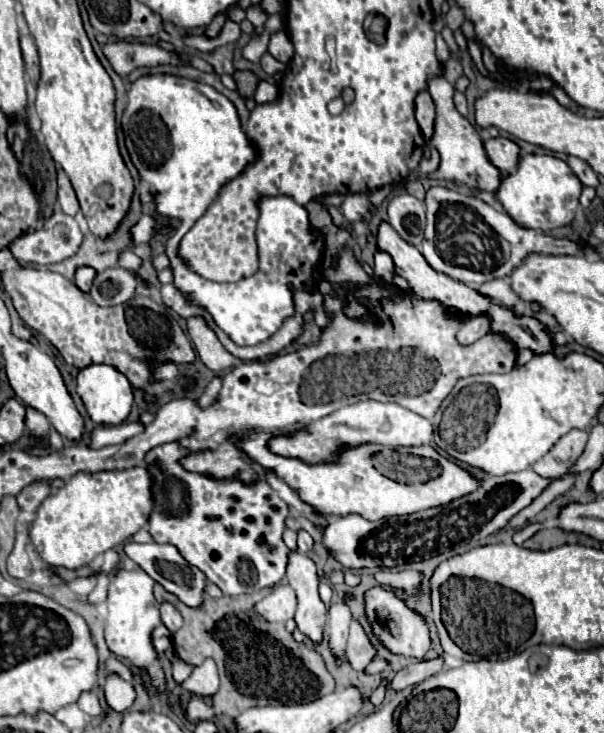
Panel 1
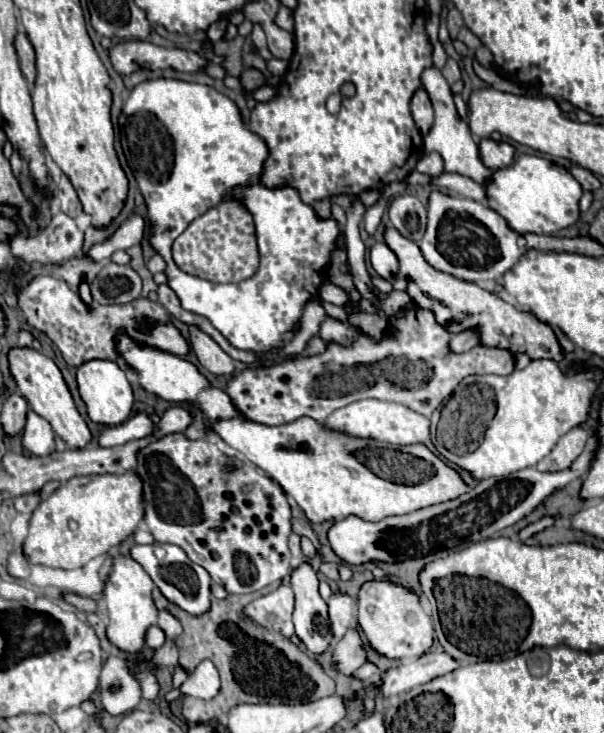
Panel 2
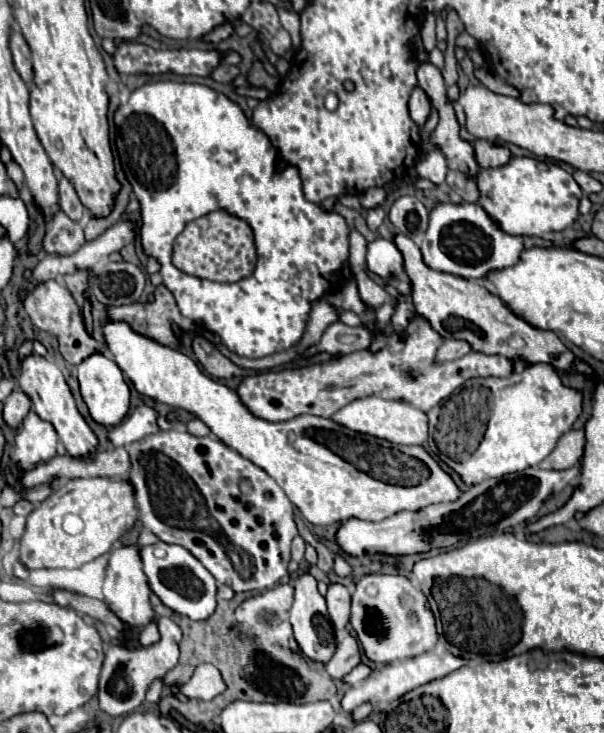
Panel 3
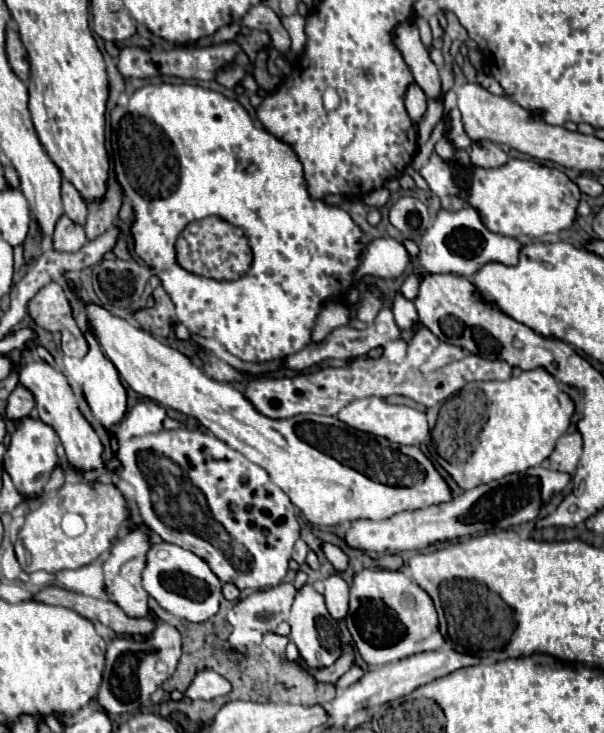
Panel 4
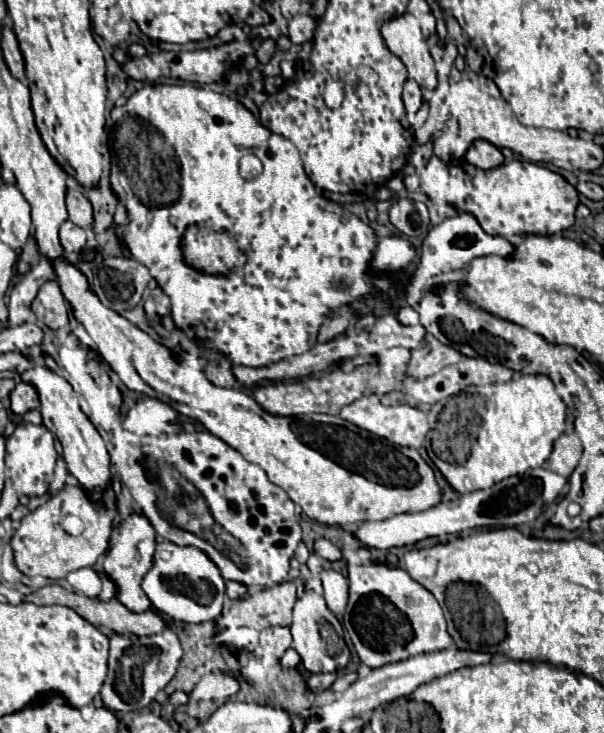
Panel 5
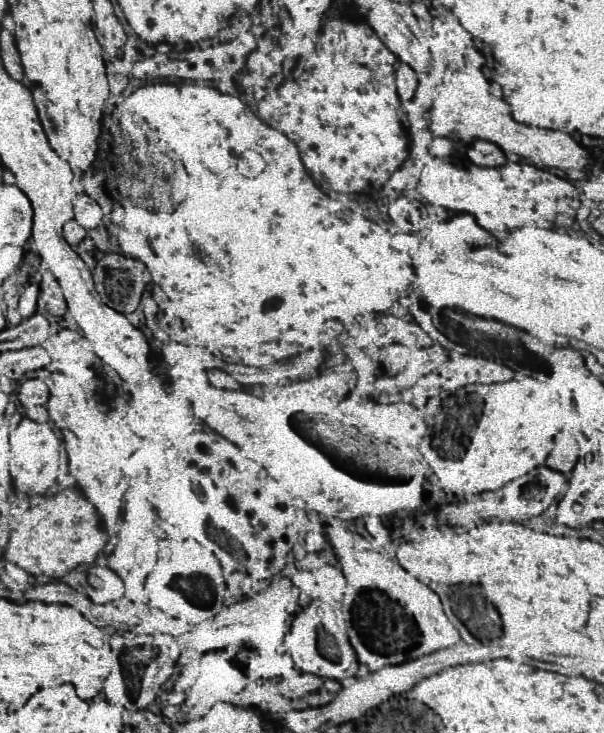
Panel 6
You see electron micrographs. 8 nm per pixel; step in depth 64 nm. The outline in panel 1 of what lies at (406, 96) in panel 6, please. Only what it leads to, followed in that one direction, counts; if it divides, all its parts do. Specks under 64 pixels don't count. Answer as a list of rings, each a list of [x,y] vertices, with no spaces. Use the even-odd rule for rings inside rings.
[[[428,90],[420,92],[416,98],[416,120],[420,124],[420,130],[426,140],[432,138],[434,132],[434,118],[436,118],[436,106]]]

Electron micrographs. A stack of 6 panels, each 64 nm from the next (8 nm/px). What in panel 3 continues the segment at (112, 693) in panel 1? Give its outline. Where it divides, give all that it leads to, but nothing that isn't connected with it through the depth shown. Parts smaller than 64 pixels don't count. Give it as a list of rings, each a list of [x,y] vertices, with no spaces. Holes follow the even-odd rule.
[[[158,618],[156,624],[162,636],[158,644],[152,644],[148,648],[134,648],[134,650],[124,644],[114,644],[106,650],[104,668],[100,674],[100,690],[98,690],[98,702],[106,714],[124,716],[134,712],[144,702],[144,694],[150,682],[156,678],[164,678],[164,674],[176,666],[180,654],[178,642],[182,640],[182,630],[170,618]]]

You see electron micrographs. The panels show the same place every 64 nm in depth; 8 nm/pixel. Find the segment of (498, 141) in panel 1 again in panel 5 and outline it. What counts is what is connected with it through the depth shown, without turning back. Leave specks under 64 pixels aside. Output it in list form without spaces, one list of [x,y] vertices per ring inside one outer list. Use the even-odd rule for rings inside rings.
[[[476,140],[468,152],[466,152],[466,160],[476,166],[476,168],[482,168],[482,170],[490,170],[490,168],[498,168],[500,164],[504,164],[504,156],[502,152],[488,144],[486,140]]]

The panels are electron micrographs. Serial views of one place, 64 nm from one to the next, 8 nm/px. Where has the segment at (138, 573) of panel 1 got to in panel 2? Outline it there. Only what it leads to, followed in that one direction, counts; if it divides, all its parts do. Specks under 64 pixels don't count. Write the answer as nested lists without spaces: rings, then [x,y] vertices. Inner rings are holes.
[[[114,556],[114,570],[104,586],[104,600],[108,604],[110,614],[106,636],[110,644],[114,644],[126,654],[140,654],[144,650],[144,634],[158,620],[158,610],[152,600],[152,588],[152,578],[144,572],[144,568],[138,562],[134,562],[130,556]]]

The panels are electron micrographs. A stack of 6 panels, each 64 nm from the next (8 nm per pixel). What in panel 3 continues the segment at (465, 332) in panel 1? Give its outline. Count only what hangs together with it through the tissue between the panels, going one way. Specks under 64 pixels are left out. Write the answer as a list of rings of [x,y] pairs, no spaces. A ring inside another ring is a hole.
[[[446,340],[442,344],[442,348],[438,350],[438,360],[440,362],[456,360],[456,358],[462,358],[464,354],[468,354],[470,350],[472,350],[472,346],[466,340]]]

